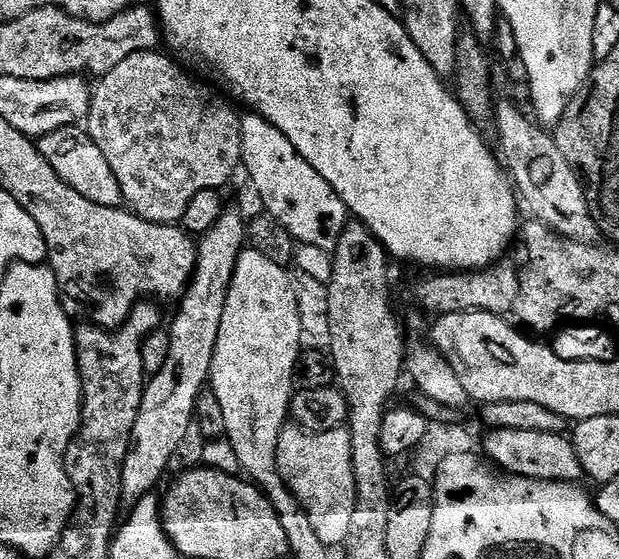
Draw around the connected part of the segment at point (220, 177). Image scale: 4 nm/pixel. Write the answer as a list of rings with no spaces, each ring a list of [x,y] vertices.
[[[153,49],[134,53],[130,57],[126,57],[116,68],[111,69],[110,72],[103,75],[103,78],[96,83],[98,85],[95,84],[94,90],[91,92],[91,103],[86,118],[86,130],[88,136],[96,142],[100,149],[102,149],[102,153],[106,157],[106,161],[114,173],[114,177],[118,177],[118,185],[124,194],[123,202],[127,204],[135,214],[139,215],[141,219],[145,219],[151,223],[176,225],[183,220],[186,209],[190,205],[190,201],[194,201],[194,197],[198,197],[198,193],[223,188],[223,183],[231,181],[232,174],[235,173],[236,167],[238,171],[242,163],[240,157],[242,153],[242,133],[240,132],[240,120],[242,115],[241,112],[238,113],[231,107],[233,104],[229,102],[219,90],[213,89],[211,86],[208,86],[209,88],[203,87],[198,80],[191,79],[191,77],[187,75],[189,72],[185,70],[171,54],[168,54],[169,56],[159,55],[158,52],[159,50]]]

